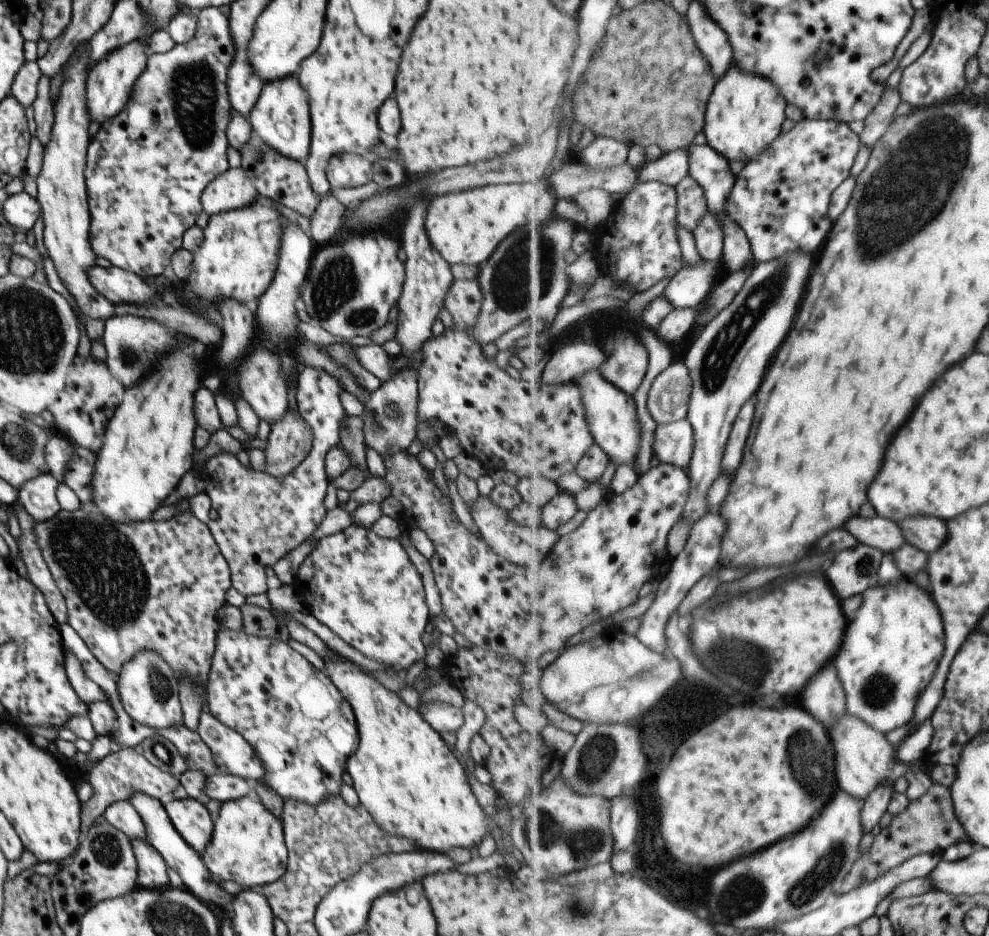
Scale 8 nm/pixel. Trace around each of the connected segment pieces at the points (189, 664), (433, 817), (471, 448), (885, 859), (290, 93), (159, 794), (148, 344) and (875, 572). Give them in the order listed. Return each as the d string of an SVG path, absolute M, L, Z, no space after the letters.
M93 505L91 510L74 511L59 509L52 517L43 522L34 522L34 537L37 548L49 569L57 590L63 595L67 620L75 634L81 638L83 644L92 652L92 655L103 665L104 669L111 670L118 674L121 665L136 655L141 649L149 649L156 652L171 667L177 680L181 675L186 679L193 679L206 687L206 678L209 672L210 660L214 651L214 640L217 629L221 626L216 617L217 611L225 604L225 591L230 587L230 572L223 556L219 552L214 538L211 536L206 524L199 522L190 512L173 516L165 521L151 521L149 519L133 523L116 523L110 521L100 513L100 510Z
M335 653L330 657L324 658L322 663L322 672L326 674L326 677L331 681L331 684L337 688L353 711L356 728L358 730L357 748L348 756L344 770L351 778L351 786L357 793L358 802L366 808L366 811L370 814L370 818L374 820L374 823L387 834L399 834L399 836L405 836L405 838L413 840L413 844L415 844L417 848L433 850L433 852L447 852L447 850L451 850L451 848L455 848L455 846L469 849L469 846L473 846L473 844L478 845L484 836L490 834L489 822L481 811L479 804L477 804L477 800L473 797L471 789L469 789L469 783L467 783L467 777L465 777L463 766L459 764L459 760L451 753L447 744L442 741L440 734L435 732L429 724L422 719L422 716L417 710L403 703L396 692L384 688L377 682L377 680L375 680L375 678L363 672L359 665L349 662L349 660L340 657Z
M452 279L443 306L447 308L453 326L443 329L436 337L431 336L420 346L422 360L416 368L418 429L414 440L429 450L437 444L438 438L424 424L425 420L435 418L443 422L448 433L455 435L463 452L477 459L488 473L511 480L543 475L557 483L563 474L575 472L580 460L595 444L585 410L584 394L572 383L547 384L538 381L535 375L519 375L511 369L502 369L493 357L484 356L481 351L483 346L468 333L468 329L476 323L482 300L476 279Z
M933 783L921 798L910 801L905 810L893 816L890 825L874 837L871 848L860 856L848 874L848 878L844 880L840 894L872 883L916 856L944 852L954 844L963 841L971 842L964 824L961 824L957 816L952 789Z
M296 74L262 84L255 104L250 108L247 119L252 131L274 151L287 159L305 164L308 159L311 125L308 109L308 96L299 84Z
M128 748L113 749L101 760L93 762L88 771L87 783L93 788L95 794L80 806L79 843L88 828L94 825L94 819L101 816L106 806L112 802L128 800L133 793L145 793L162 801L163 794L171 794L180 784L176 777L169 773L162 773L157 767L149 764L143 755L136 754L133 749Z
M111 315L104 322L103 334L100 339L106 352L104 361L108 371L123 386L131 386L139 378L147 376L155 368L155 362L163 354L163 350L173 344L173 336L163 326L159 326L151 320L135 318L135 315Z
M857 544L841 551L829 568L829 580L844 600L864 592L880 582L879 567L887 556L881 549Z

